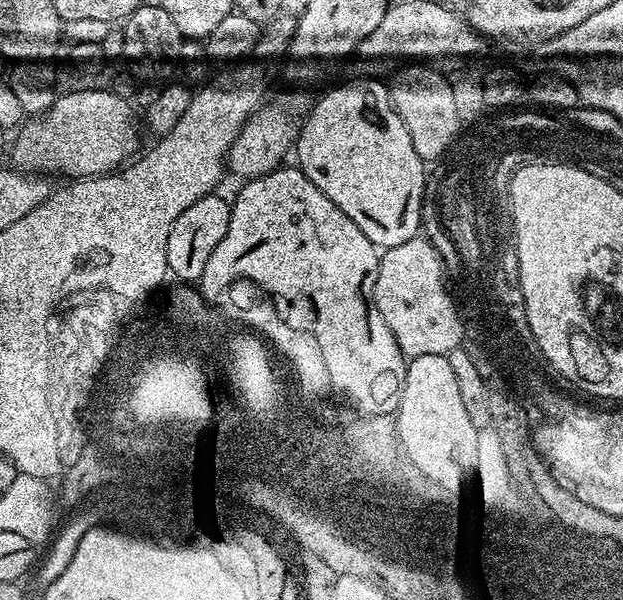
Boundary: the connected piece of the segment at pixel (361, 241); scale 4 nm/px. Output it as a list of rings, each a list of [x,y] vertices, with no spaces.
[[[298,168],[287,169],[274,170],[260,178],[244,181],[240,185],[243,187],[240,188],[239,195],[233,198],[229,228],[225,232],[221,244],[217,244],[217,248],[213,248],[213,256],[209,256],[209,264],[205,264],[205,272],[197,283],[198,289],[202,291],[202,294],[215,294],[215,290],[223,288],[225,283],[231,282],[231,278],[239,278],[239,274],[251,274],[251,278],[259,278],[259,282],[263,282],[263,286],[267,286],[267,290],[225,290],[225,294],[221,296],[221,302],[235,300],[235,302],[229,302],[229,304],[237,304],[241,310],[249,312],[249,314],[241,314],[243,318],[238,323],[240,327],[277,342],[283,350],[287,351],[291,359],[294,359],[296,369],[299,369],[302,394],[307,394],[309,399],[313,400],[312,406],[318,409],[319,414],[323,414],[323,418],[329,418],[329,422],[333,418],[333,414],[339,412],[339,408],[333,408],[335,400],[327,398],[329,392],[331,392],[331,382],[329,382],[323,358],[319,354],[319,348],[313,342],[315,337],[319,338],[319,344],[323,342],[323,354],[327,354],[327,366],[331,366],[331,374],[335,374],[335,378],[339,378],[339,382],[343,382],[343,386],[347,386],[347,390],[351,390],[351,394],[355,394],[355,398],[359,398],[359,402],[363,402],[363,406],[367,406],[367,410],[388,410],[391,413],[396,413],[399,409],[398,393],[393,390],[389,393],[382,392],[380,386],[401,388],[405,384],[408,359],[401,352],[393,332],[389,332],[389,324],[385,324],[385,318],[381,316],[381,312],[375,303],[375,285],[379,271],[380,251],[369,240],[369,236],[365,236],[365,232],[361,232],[361,228],[357,228],[357,224],[353,224],[349,220],[349,216],[345,216],[345,212],[341,212],[341,208],[337,208],[337,204],[333,204],[333,200],[329,200],[329,196],[325,196],[325,192],[321,192],[321,188],[317,188],[317,184],[313,184],[307,179],[302,170]]]

